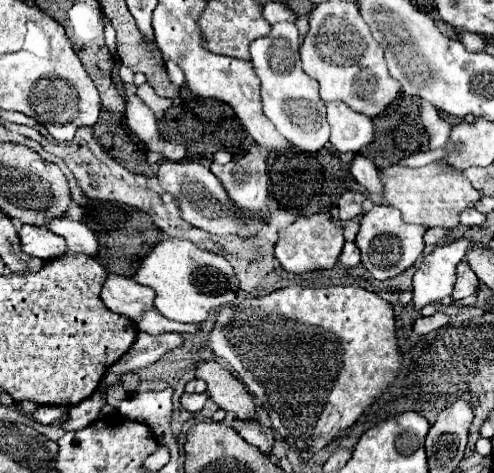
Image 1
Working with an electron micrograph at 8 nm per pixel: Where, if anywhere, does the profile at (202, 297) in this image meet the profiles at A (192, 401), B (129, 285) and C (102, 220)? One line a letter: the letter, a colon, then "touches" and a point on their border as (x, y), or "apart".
A: apart
B: touches (149, 287)
C: touches (146, 255)

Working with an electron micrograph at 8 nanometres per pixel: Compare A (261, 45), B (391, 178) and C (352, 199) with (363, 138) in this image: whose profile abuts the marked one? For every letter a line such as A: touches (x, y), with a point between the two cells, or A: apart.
A: touches (328, 121)
B: apart
C: apart

